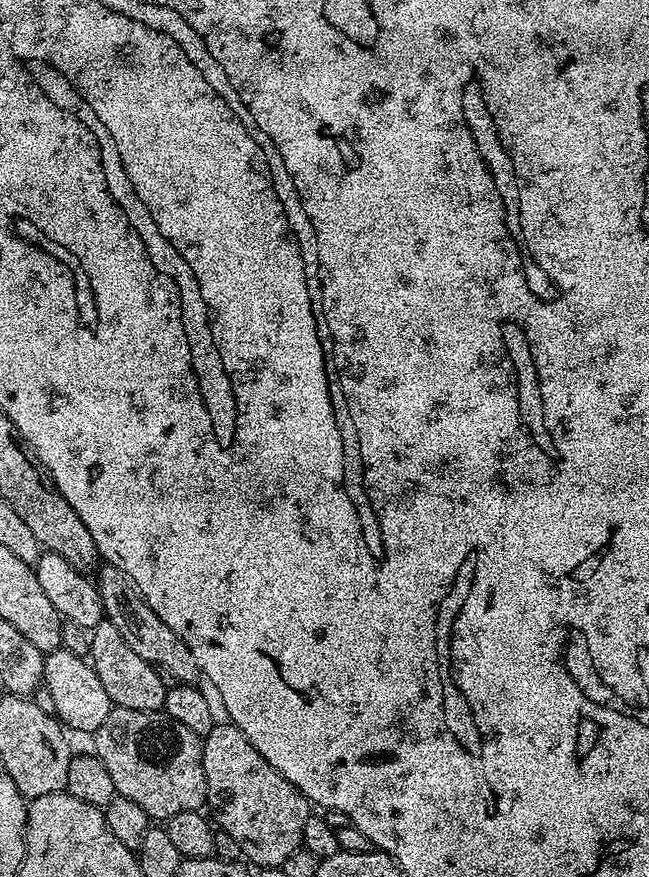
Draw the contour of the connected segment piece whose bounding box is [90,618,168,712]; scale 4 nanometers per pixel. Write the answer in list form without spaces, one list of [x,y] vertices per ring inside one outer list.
[[[107,618],[98,622],[98,626],[94,628],[90,663],[98,674],[98,682],[102,682],[102,690],[106,690],[115,707],[143,712],[159,712],[163,709],[168,693],[165,677],[124,641],[121,632]]]

